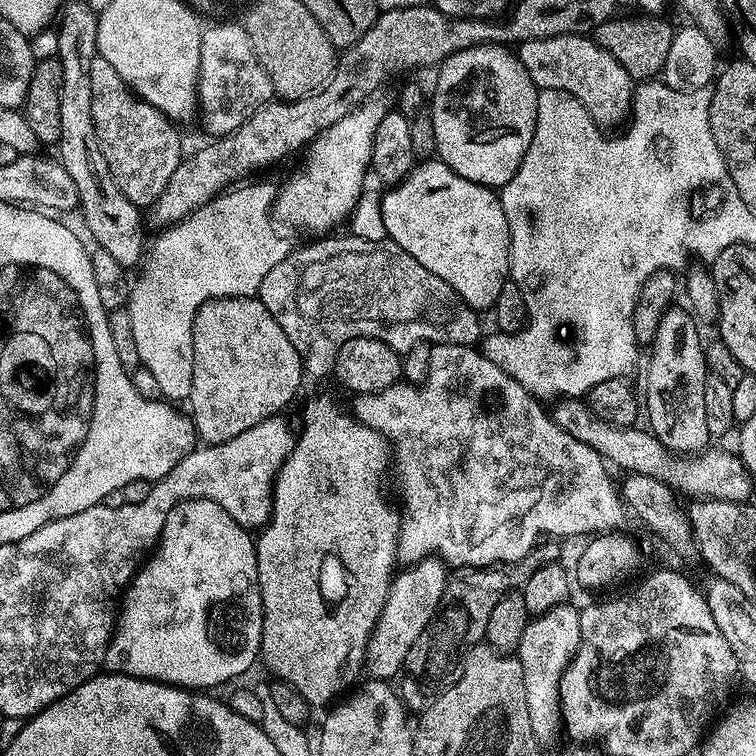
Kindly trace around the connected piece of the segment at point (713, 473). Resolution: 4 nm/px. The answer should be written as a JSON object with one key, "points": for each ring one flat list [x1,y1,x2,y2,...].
{"points":[[568,398,563,402,556,402,550,408,550,415,570,438,590,446,605,462,617,464,624,468,625,473,650,475,652,478,667,481,677,493,685,492,688,498,701,500,735,500,744,502,752,492,753,477,749,476,740,461,739,455,732,452,710,452,704,450,691,458,672,452,651,431,640,429,640,426,619,428,610,422,602,422,598,414,588,409,587,403,580,398]]}

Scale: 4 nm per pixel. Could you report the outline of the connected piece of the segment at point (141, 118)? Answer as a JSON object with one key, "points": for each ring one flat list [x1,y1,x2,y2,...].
{"points":[[99,54,90,62,90,98,98,146,118,190,137,206,155,205,182,159,177,129,128,88,114,66]]}

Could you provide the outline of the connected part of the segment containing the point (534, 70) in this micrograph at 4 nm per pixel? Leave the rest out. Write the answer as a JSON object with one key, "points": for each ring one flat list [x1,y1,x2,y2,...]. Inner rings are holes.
{"points":[[587,35,555,36,526,40,519,48,520,65,530,74,537,89,570,94,588,111,592,121,605,130,625,123,632,110,633,78,595,39]]}

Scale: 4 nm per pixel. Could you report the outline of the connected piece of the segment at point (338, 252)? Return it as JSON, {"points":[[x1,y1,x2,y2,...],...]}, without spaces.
{"points":[[340,236,336,241,328,240,332,238,320,238,317,244,308,244,305,248,289,251,286,258,282,258,282,262,278,262,278,266,274,266,274,270,270,270,270,274,266,274,266,278,262,278,262,286,258,293,258,299,266,306,266,310,270,310,270,314,274,314,274,322,278,322,278,326,282,326,286,338,290,338,290,342,294,345,294,350,298,350,298,358,304,363,304,371,309,377,324,376,333,371,336,366,336,352,342,350,342,346,346,342,350,342,350,338,378,338,378,342,386,342,386,346,393,348,395,352,407,354,415,344,427,345,429,342,436,342,441,339,440,336,440,295,449,291,448,284,442,282,442,278,438,278,434,274,430,274,430,270,426,270,426,266,422,266,422,262,418,262,414,258,410,258,408,252,403,252,401,248,396,247,391,242,383,242,384,244,375,244,372,240,363,240,360,236]]}

